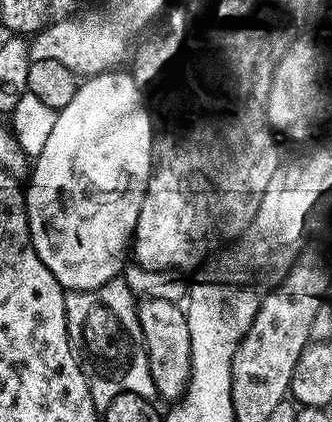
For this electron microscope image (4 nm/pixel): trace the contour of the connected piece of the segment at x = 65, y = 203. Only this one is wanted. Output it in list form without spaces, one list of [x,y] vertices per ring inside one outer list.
[[[109,71],[107,73],[93,73],[91,77],[81,80],[74,91],[74,99],[66,103],[66,107],[58,110],[54,119],[54,127],[50,127],[50,139],[46,139],[46,147],[42,147],[40,154],[34,158],[30,169],[30,180],[26,185],[24,205],[28,208],[28,230],[34,251],[38,259],[58,279],[58,283],[66,291],[89,292],[100,288],[115,277],[121,276],[130,253],[132,235],[136,231],[138,215],[142,211],[142,199],[148,190],[148,180],[152,177],[152,115],[150,106],[144,96],[144,91],[138,87],[128,71]]]

